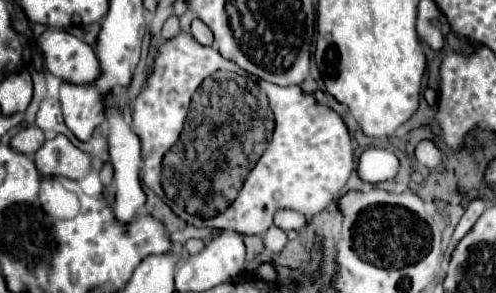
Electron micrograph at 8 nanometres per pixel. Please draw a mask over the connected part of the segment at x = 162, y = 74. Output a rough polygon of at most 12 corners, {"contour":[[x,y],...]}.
{"contour":[[189,33],[161,45],[133,105],[143,183],[161,199],[159,165],[193,93],[229,68]]}

